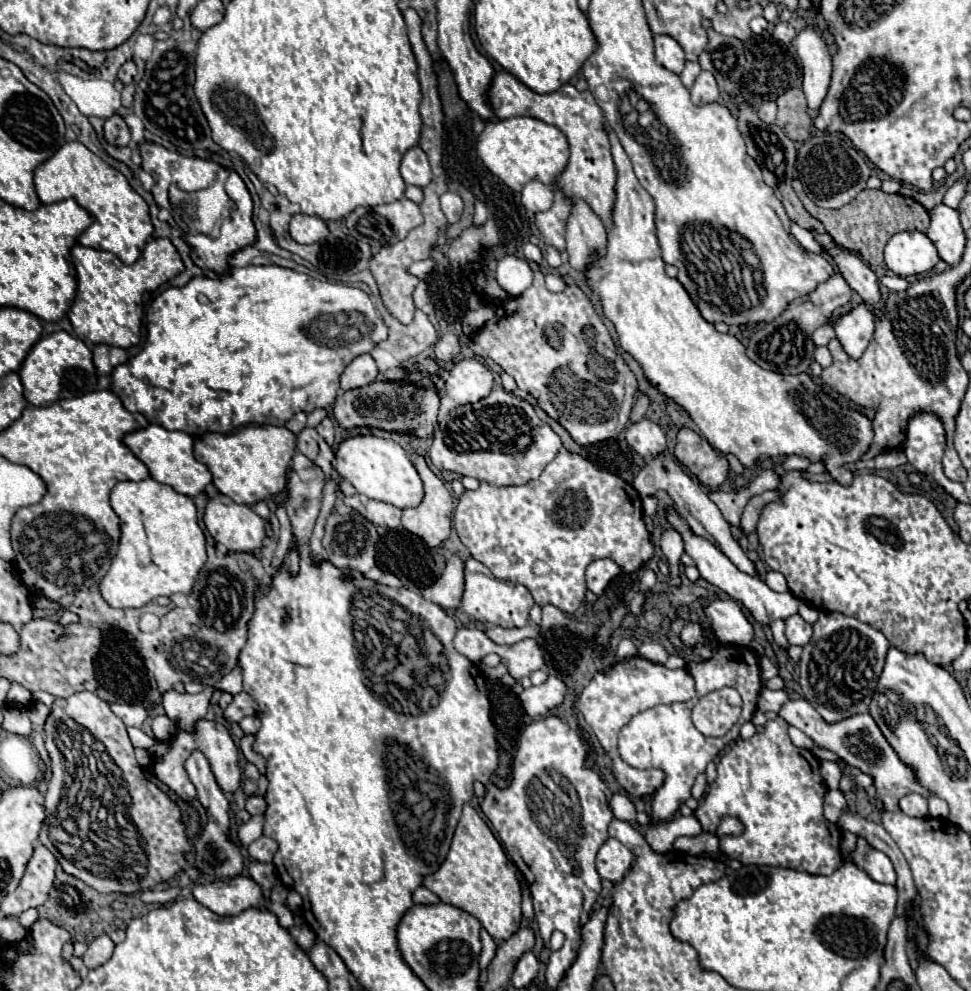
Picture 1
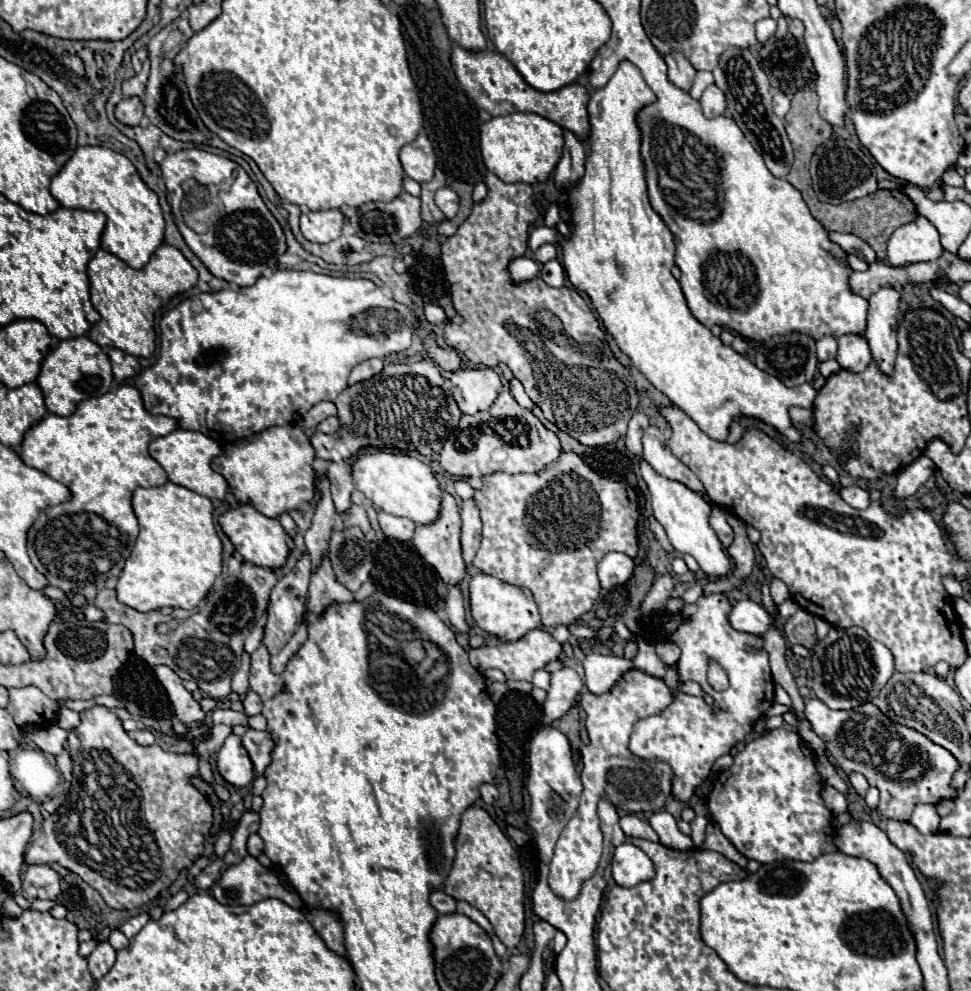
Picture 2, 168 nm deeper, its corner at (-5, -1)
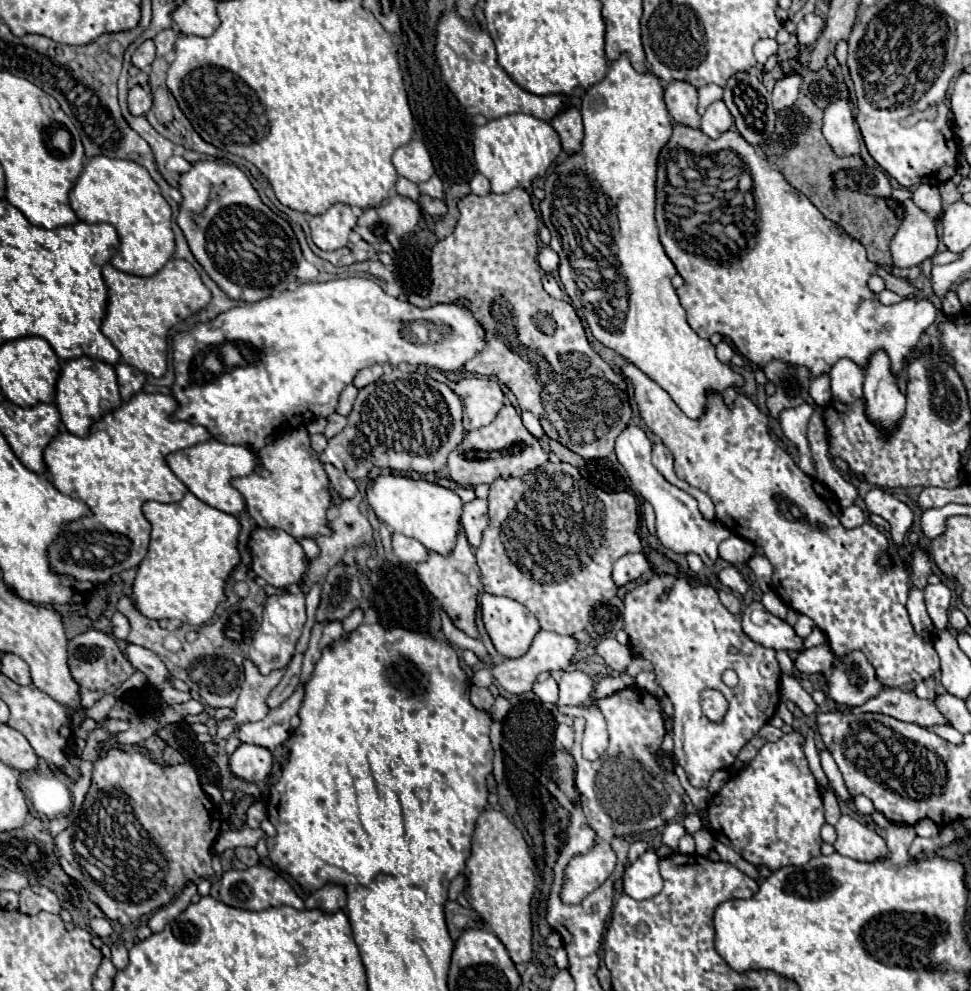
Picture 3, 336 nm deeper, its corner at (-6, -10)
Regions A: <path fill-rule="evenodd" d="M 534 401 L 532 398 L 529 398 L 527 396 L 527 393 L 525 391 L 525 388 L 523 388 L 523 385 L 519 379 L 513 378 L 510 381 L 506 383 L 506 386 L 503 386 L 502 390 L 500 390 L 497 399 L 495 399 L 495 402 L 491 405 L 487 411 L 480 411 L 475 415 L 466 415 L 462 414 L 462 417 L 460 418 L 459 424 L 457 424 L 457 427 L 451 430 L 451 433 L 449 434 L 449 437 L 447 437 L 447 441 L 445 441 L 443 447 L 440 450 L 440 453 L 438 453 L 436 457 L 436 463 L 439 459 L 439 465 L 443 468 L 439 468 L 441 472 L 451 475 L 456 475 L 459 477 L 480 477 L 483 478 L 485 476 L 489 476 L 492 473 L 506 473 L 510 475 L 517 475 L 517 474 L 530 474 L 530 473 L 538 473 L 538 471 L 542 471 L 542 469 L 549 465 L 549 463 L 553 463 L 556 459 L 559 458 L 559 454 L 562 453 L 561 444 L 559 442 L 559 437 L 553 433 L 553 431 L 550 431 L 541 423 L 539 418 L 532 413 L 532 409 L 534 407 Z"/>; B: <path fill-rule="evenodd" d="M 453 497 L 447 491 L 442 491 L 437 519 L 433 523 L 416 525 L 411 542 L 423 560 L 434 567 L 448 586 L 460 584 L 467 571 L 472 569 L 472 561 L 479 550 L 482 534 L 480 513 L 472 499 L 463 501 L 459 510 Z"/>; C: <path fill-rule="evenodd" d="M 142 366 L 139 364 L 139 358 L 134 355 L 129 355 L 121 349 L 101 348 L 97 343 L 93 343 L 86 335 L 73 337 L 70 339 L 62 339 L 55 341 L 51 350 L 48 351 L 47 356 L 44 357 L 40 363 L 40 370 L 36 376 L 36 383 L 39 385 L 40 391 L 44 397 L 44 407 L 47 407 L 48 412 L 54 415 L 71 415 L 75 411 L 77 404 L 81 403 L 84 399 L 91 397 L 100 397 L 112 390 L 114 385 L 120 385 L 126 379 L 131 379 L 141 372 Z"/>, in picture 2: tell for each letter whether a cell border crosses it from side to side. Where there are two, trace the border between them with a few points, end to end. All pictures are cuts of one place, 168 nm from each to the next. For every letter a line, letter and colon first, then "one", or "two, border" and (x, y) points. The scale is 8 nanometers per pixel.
A: two, border (506, 385), (512, 397), (521, 406), (531, 410)
B: two, border (460, 510), (459, 543), (462, 560), (467, 570)
C: two, border (106, 349), (105, 354), (109, 360), (115, 384)

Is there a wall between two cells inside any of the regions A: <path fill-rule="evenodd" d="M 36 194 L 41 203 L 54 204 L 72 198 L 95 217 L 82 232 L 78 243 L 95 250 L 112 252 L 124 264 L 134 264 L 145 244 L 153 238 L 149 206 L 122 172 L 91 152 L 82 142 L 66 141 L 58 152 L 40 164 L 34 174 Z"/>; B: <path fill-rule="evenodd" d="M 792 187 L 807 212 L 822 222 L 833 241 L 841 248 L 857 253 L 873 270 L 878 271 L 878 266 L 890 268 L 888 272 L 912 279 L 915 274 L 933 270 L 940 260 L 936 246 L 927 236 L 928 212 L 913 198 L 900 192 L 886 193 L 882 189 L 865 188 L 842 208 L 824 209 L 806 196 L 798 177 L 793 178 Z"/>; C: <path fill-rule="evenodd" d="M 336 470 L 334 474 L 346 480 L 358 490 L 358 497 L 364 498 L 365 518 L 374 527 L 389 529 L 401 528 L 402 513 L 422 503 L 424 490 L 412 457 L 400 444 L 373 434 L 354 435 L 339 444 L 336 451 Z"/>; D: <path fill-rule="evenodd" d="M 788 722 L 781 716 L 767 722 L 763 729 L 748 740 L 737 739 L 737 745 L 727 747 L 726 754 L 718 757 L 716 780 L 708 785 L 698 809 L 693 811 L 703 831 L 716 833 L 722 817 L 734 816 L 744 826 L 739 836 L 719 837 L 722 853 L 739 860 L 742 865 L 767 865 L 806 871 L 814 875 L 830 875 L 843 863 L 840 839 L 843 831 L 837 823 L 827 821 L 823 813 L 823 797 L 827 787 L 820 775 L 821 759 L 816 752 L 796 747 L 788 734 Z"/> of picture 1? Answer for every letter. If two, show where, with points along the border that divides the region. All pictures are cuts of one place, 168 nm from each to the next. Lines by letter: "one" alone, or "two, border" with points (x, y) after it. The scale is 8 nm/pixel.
A: one
B: two, border (926, 233), (917, 230), (904, 230), (894, 233), (887, 240), (882, 251), (884, 266)
C: two, border (364, 499), (377, 499), (396, 505), (403, 510)
D: one

